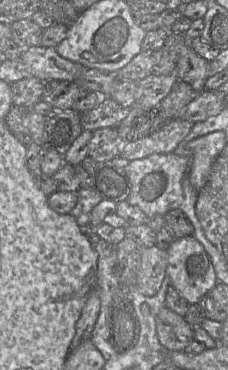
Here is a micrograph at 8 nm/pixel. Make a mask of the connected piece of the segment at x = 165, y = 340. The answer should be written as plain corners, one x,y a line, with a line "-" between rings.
163,307
157,315
156,333
167,352
183,351
194,340
194,328
167,307

